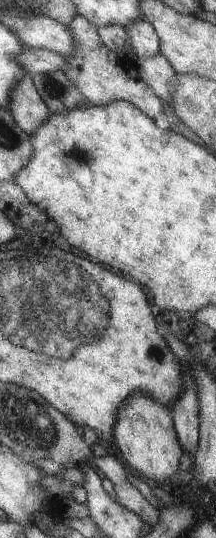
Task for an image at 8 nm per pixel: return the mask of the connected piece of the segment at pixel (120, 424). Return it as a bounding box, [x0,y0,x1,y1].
[113,392,182,485]

